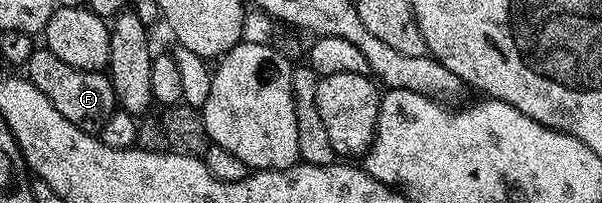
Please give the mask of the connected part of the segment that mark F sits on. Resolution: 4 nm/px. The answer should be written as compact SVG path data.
M44 47L34 48L27 66L27 76L51 103L55 103L55 111L63 115L63 119L71 119L75 127L97 135L103 123L118 108L117 97L113 93L113 84L104 72L92 73L86 69L76 69L58 59L52 51Z

